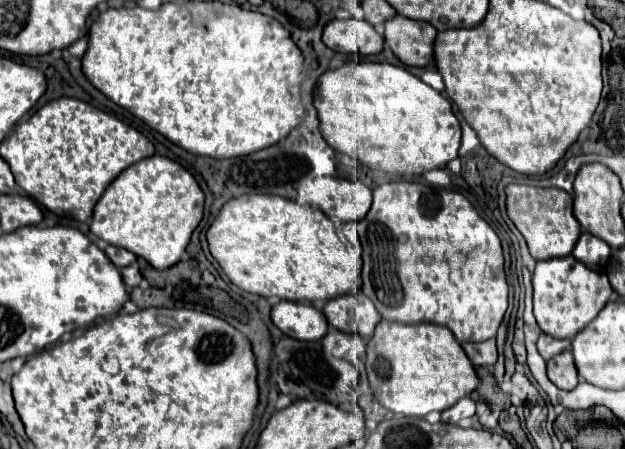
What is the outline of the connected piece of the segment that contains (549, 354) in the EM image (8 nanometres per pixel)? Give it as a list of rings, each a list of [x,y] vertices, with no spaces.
[[[540,335],[540,339],[538,339],[538,351],[540,351],[540,355],[548,361],[548,359],[552,359],[554,355],[558,355],[558,353],[562,353],[562,351],[566,351],[570,347],[570,341],[568,339],[554,339],[554,337],[550,337],[550,335]]]

